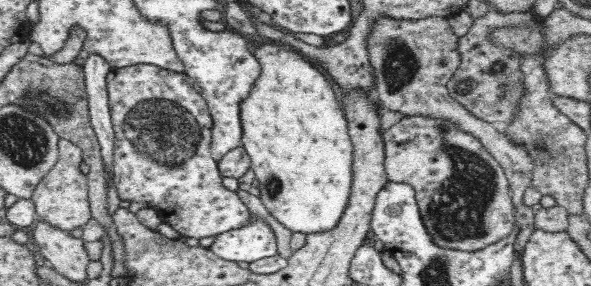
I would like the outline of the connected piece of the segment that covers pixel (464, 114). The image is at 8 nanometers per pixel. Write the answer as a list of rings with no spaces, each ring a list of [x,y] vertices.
[[[380,16],[377,20],[373,20],[371,32],[367,41],[367,52],[379,103],[386,110],[397,111],[404,117],[441,119],[457,125],[461,131],[476,137],[483,144],[485,151],[489,152],[503,168],[505,176],[508,177],[515,226],[517,226],[517,237],[513,241],[513,257],[519,259],[522,270],[525,245],[536,230],[535,211],[523,201],[525,190],[530,187],[533,177],[533,162],[523,148],[511,143],[511,140],[491,123],[478,119],[451,97],[448,81],[455,73],[455,69],[461,65],[461,58],[457,50],[458,38],[453,34],[448,19],[432,16],[419,20],[401,18],[395,20],[395,18]]]

